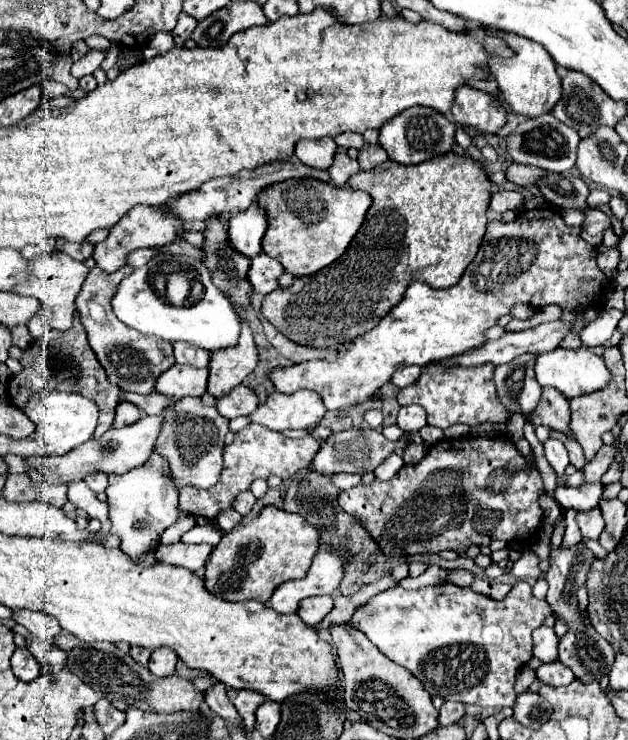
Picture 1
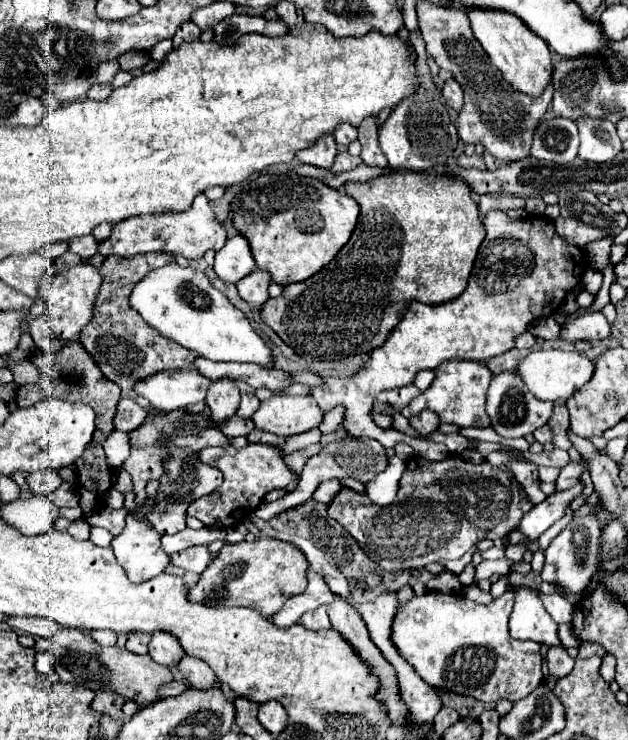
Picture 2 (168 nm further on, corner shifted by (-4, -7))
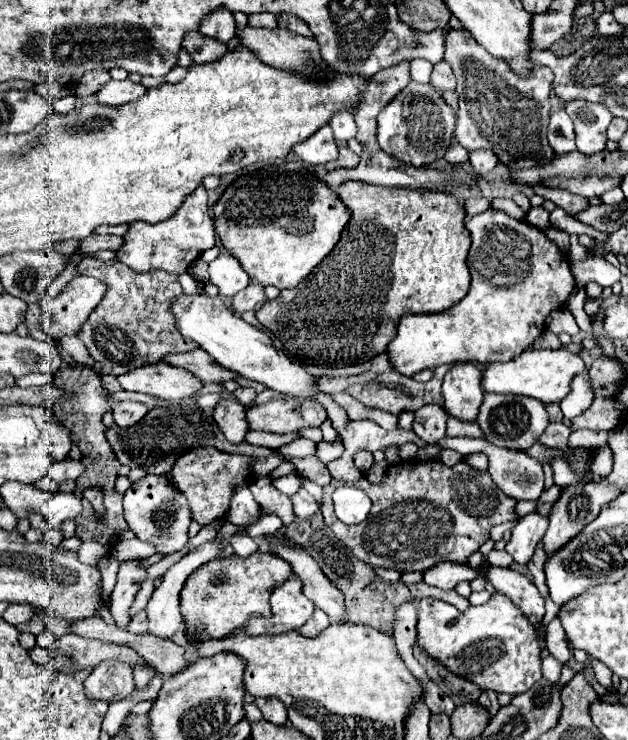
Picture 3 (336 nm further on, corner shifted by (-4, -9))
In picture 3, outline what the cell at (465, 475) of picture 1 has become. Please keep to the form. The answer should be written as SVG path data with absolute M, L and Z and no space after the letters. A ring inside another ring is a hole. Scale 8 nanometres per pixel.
M404 460L386 468L386 480L380 484L368 482L364 476L358 486L372 498L370 516L358 526L342 524L332 508L332 492L346 482L332 480L324 486L322 516L334 536L352 550L368 566L390 568L396 572L424 572L440 560L468 560L488 538L488 524L516 520L516 500L488 488L488 472L470 468L464 462L444 466L440 460ZM492 496L492 508L488 508Z

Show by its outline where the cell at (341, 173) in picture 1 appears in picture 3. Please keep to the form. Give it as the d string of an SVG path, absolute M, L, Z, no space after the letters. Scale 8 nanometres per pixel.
M340 148L340 154L334 162L329 162L325 165L327 171L332 171L337 168L353 168L358 164L360 156L354 154L350 148Z

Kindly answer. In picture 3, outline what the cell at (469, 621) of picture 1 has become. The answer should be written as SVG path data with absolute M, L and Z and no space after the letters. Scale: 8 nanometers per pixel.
M492 594L490 600L482 606L470 606L466 612L458 612L452 604L442 600L420 600L418 602L418 644L436 660L440 660L444 666L450 668L450 672L460 674L480 688L492 688L496 692L506 694L520 694L526 692L534 682L542 678L542 648L536 644L536 630L524 618L520 608L512 604L512 600L504 594Z

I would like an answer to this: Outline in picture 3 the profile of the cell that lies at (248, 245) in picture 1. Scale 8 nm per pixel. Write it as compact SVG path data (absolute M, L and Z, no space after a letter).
M220 254L210 262L210 282L218 286L220 296L232 298L250 284L250 276L240 268L240 262L234 256Z

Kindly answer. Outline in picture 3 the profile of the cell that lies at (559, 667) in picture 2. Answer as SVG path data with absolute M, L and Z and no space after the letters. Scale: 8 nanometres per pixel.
M556 616L556 618L548 624L548 628L546 628L546 646L548 646L550 654L552 654L556 660L560 660L562 664L568 662L568 660L574 656L574 650L572 650L570 644L568 644L566 632L564 632L558 616Z

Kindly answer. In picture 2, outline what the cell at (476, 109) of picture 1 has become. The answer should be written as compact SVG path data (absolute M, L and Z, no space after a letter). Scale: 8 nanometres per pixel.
M446 82L444 84L444 98L446 98L446 104L452 108L452 110L462 110L460 106L464 106L464 92L460 88L458 82Z

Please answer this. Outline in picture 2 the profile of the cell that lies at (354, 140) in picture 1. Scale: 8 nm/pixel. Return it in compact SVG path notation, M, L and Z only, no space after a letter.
M340 126L340 128L336 128L336 134L334 134L334 138L336 138L336 142L340 144L340 146L350 146L356 138L358 138L358 130L354 128L354 126Z

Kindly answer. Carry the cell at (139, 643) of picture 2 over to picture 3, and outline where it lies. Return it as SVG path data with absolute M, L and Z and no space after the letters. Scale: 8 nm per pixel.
M140 610L138 614L132 616L132 622L130 622L128 630L130 630L132 634L144 634L144 632L148 632L148 618L146 618L146 610Z

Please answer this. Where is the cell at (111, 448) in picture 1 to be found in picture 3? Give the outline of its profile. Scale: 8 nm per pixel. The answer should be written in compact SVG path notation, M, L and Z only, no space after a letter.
M250 430L248 436L246 436L246 442L256 444L256 446L266 446L266 448L274 448L274 450L278 450L278 448L290 444L290 442L296 440L296 438L300 438L298 432L284 434L284 436L276 436L276 434L268 434L268 432L252 432L252 430Z

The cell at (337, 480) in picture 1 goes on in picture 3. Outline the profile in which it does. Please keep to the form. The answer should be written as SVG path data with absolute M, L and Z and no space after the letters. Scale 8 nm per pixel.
M300 488L294 496L290 496L290 500L292 500L292 506L294 506L294 514L298 518L310 518L318 510L316 500L304 488Z

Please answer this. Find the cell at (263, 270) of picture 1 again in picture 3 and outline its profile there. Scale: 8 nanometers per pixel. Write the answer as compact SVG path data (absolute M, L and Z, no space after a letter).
M250 282L248 288L244 288L242 292L238 292L234 298L232 298L232 310L236 314L244 314L248 310L254 310L258 302L264 302L266 296L264 296L264 288L258 284L258 282Z

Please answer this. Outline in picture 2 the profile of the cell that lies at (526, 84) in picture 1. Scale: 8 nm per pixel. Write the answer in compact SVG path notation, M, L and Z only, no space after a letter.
M464 10L464 12L472 22L472 32L476 40L482 44L490 62L502 72L504 80L514 90L538 98L552 82L552 72L554 72L548 44L542 38L536 38L536 34L532 34L524 26L524 22L512 18L512 14L498 14L498 12L484 12L484 10L476 10L476 12Z

